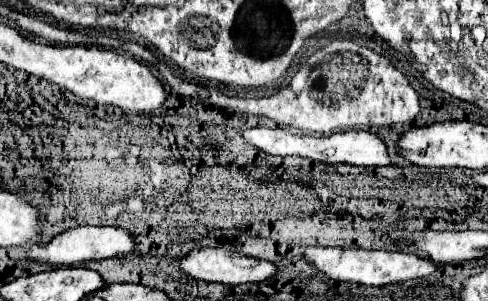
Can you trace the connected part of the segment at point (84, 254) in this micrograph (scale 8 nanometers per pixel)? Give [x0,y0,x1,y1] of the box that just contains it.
[27,227,135,265]

